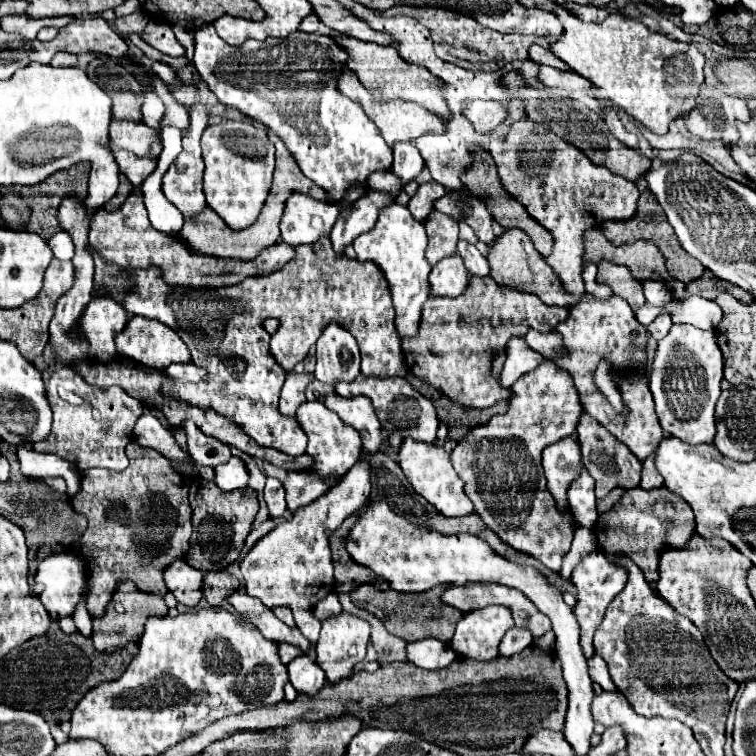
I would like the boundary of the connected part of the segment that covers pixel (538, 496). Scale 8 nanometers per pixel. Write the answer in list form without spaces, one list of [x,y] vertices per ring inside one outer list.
[[[543,359],[539,367],[523,375],[513,385],[513,397],[509,401],[509,411],[503,415],[495,415],[489,423],[473,427],[469,435],[457,443],[457,447],[451,451],[451,463],[457,471],[457,475],[465,483],[465,493],[471,497],[475,505],[475,513],[485,521],[489,529],[493,529],[507,545],[513,549],[519,549],[523,553],[531,553],[537,557],[545,567],[551,571],[559,571],[565,553],[571,547],[573,541],[573,527],[567,517],[557,513],[555,501],[549,495],[545,487],[545,475],[541,467],[541,451],[555,443],[557,439],[563,439],[567,435],[575,433],[575,427],[579,425],[579,417],[583,413],[579,393],[573,385],[573,379],[565,369],[559,369],[555,361]]]

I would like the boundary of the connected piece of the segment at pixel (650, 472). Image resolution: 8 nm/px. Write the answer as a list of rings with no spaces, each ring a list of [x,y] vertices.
[[[649,455],[645,461],[643,461],[643,473],[641,473],[641,487],[651,491],[651,489],[657,489],[657,487],[663,487],[663,479],[661,475],[657,473],[655,469],[655,463],[653,463],[653,455]]]

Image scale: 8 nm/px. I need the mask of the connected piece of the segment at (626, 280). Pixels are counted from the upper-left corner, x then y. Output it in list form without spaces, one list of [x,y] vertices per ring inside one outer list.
[[[601,261],[597,283],[609,285],[613,289],[613,293],[623,297],[633,309],[637,309],[645,303],[641,283],[633,277],[629,267],[625,267],[625,265],[613,265],[611,261]]]

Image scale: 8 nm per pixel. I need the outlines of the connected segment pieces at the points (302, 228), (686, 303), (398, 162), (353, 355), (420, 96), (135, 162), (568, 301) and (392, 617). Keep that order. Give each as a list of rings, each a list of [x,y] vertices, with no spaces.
[[[357,183],[357,185],[351,185],[343,199],[339,203],[323,203],[323,201],[317,201],[313,197],[305,197],[305,195],[293,195],[287,199],[287,205],[285,205],[285,213],[283,213],[283,219],[281,219],[281,239],[283,243],[291,245],[291,247],[297,247],[301,243],[317,243],[321,237],[327,237],[337,221],[337,217],[349,209],[349,205],[353,205],[359,197],[365,195],[365,185]]]
[[[697,295],[683,301],[669,301],[663,308],[669,311],[675,323],[691,323],[709,331],[713,331],[715,325],[721,323],[721,307],[715,301]]]
[[[395,143],[393,145],[393,165],[391,173],[401,179],[403,185],[415,181],[415,177],[425,169],[425,159],[413,143]]]
[[[331,323],[317,341],[315,377],[323,383],[335,385],[339,381],[353,381],[361,369],[361,357],[351,333]]]
[[[337,35],[335,37],[337,43],[349,51],[349,63],[347,67],[353,69],[359,77],[359,81],[369,89],[369,93],[373,93],[379,99],[393,99],[393,97],[403,97],[407,101],[415,101],[421,107],[429,109],[431,113],[437,113],[437,117],[441,119],[451,119],[453,113],[447,107],[445,101],[445,85],[441,85],[441,81],[437,81],[437,77],[433,77],[425,67],[419,65],[409,65],[409,61],[405,61],[395,47],[385,47],[385,45],[377,45],[377,43],[367,43],[367,41],[359,41],[355,37],[345,37],[345,35]]]
[[[161,142],[153,143],[151,151],[143,159],[139,159],[134,153],[124,149],[113,151],[113,154],[121,173],[125,173],[127,179],[133,183],[133,187],[137,187],[145,181],[147,175],[153,173],[162,149]]]
[[[505,229],[499,237],[495,237],[493,245],[489,247],[487,261],[491,265],[491,277],[507,289],[517,289],[517,291],[527,291],[535,293],[545,305],[559,305],[559,307],[571,307],[579,299],[567,295],[561,289],[559,277],[553,273],[553,269],[547,265],[547,261],[537,253],[533,243],[529,241],[527,233],[521,229]]]
[[[363,583],[363,585],[359,585],[359,587],[355,587],[351,591],[351,599],[359,607],[375,613],[385,623],[385,627],[387,627],[387,631],[391,635],[397,635],[397,637],[401,637],[405,641],[417,641],[417,639],[425,639],[425,637],[435,637],[435,639],[441,639],[443,643],[449,643],[453,633],[455,633],[455,625],[463,615],[461,615],[459,609],[455,609],[451,605],[445,605],[441,601],[441,593],[447,587],[451,587],[451,585],[441,585],[437,589],[439,595],[435,595],[435,589],[429,589],[425,593],[407,593],[407,595],[403,595],[403,593],[397,593],[393,589],[387,589],[387,591],[371,589],[371,591],[367,591],[367,583]]]

